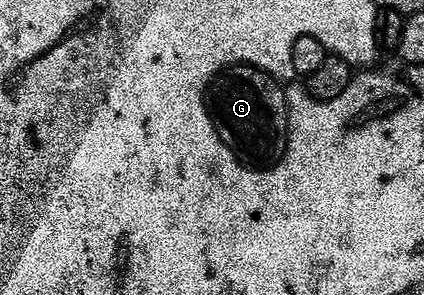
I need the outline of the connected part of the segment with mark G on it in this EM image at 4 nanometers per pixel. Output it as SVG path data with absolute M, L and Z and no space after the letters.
M238 64L217 72L208 86L206 99L212 125L224 145L245 162L264 166L279 161L288 148L288 98L279 82L271 72Z

